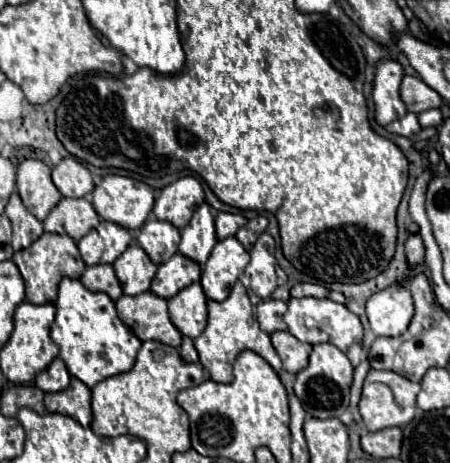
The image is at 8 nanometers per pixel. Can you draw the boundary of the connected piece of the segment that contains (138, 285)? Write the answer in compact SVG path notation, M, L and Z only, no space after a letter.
M129 245L127 251L117 257L113 269L125 295L139 295L149 291L149 285L157 273L157 265L149 261L149 255L139 245Z

